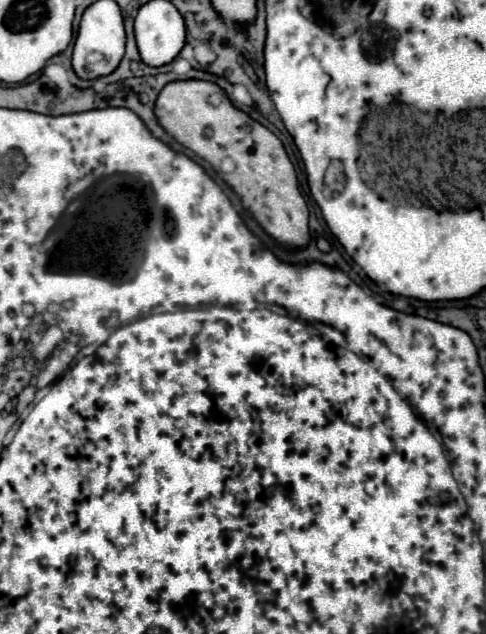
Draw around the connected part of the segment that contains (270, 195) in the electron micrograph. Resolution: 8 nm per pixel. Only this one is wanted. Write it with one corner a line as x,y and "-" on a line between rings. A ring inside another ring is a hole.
204,80
170,82
158,94
154,112
166,132
170,132
180,144
194,150
212,166
220,168
224,158
234,162
236,170
228,174
220,172
220,176
242,198
242,204
254,214
254,218
272,238
292,248
308,244
308,208
298,190
296,172
282,142
260,122
234,108
218,84
-
212,92
222,94
222,104
216,108
206,102

